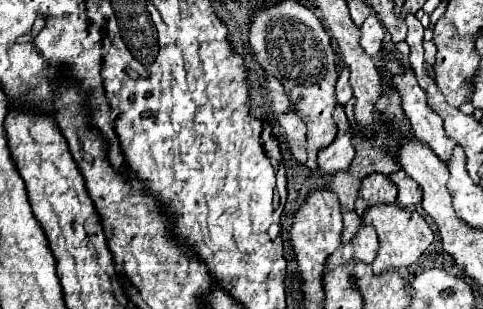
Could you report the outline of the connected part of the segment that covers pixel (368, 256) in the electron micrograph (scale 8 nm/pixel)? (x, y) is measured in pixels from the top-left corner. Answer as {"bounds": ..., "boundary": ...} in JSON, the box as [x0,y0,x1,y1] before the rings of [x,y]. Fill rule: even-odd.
{"bounds":[329,219,379,267],"boundary":[[[361,219],[355,237],[349,243],[341,243],[341,247],[329,257],[329,267],[337,267],[347,259],[371,263],[377,255],[377,247],[379,247],[379,241],[377,241],[375,227],[365,225],[365,221]]]}

